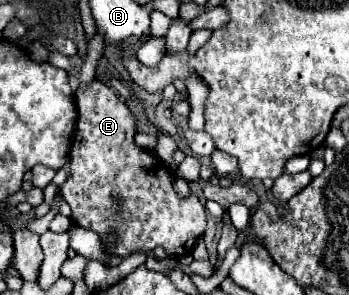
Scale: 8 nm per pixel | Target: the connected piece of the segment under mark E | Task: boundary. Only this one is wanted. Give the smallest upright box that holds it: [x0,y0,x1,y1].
[60,80,206,258]

